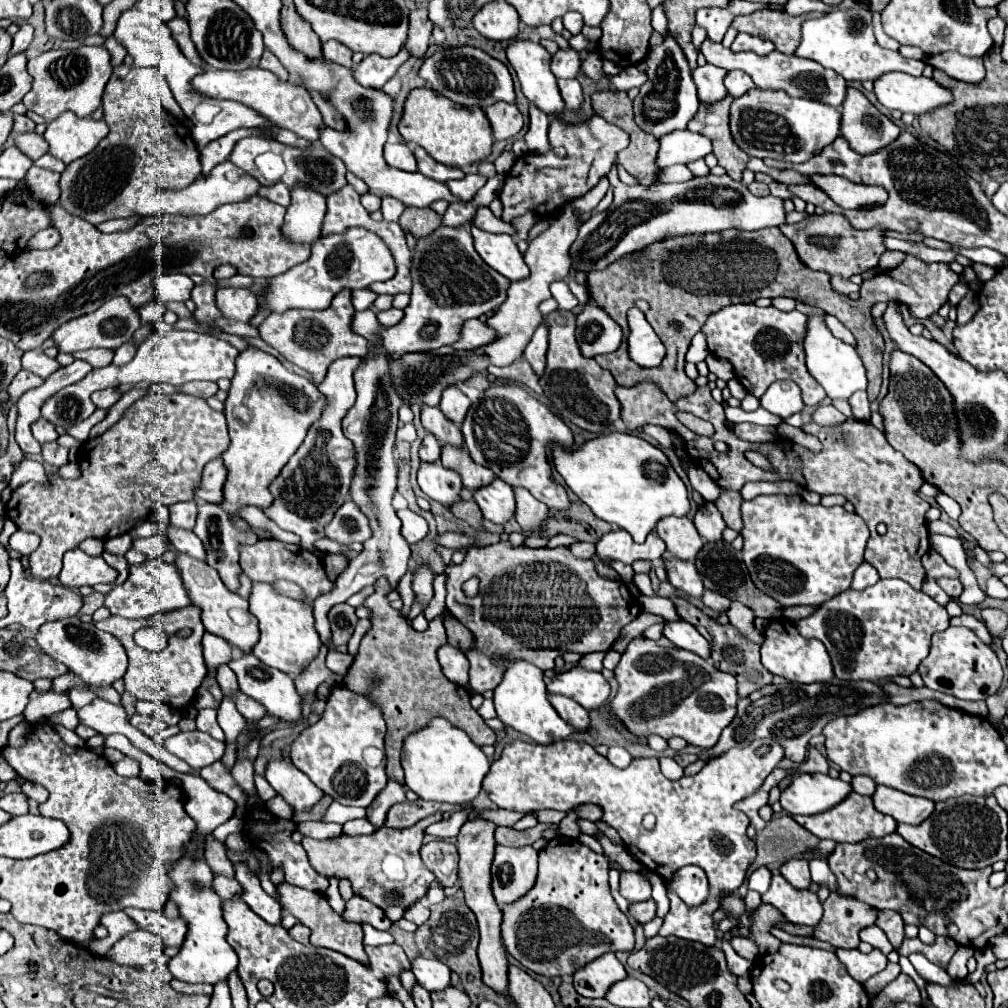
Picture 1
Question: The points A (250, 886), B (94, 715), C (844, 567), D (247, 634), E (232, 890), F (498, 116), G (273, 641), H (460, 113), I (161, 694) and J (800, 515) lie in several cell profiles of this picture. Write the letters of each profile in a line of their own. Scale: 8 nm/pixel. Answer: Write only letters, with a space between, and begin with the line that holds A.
A
B
C J
D
E
F
G
H
I

